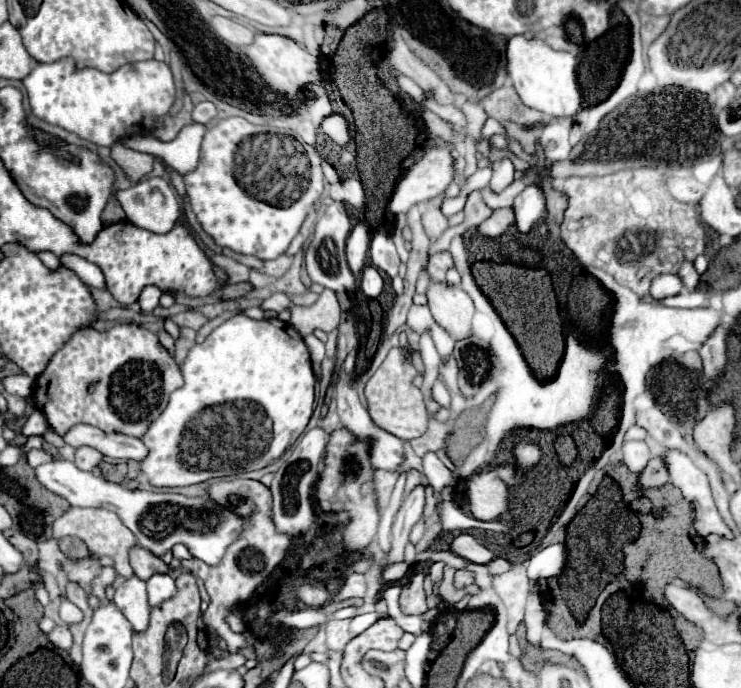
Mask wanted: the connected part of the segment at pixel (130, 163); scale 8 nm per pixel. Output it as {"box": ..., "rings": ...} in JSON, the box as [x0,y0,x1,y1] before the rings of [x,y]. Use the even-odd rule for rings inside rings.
{"box":[111,143,155,181],"rings":[[[115,143],[111,147],[111,157],[123,167],[123,171],[125,171],[129,181],[139,181],[147,173],[151,173],[153,161],[155,161],[153,155],[141,153],[141,151],[133,151],[133,149],[125,147],[123,143]]]}

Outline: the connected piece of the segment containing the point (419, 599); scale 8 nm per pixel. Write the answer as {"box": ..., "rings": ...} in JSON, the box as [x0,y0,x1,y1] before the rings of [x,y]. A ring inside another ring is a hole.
{"box":[401,573,427,613],"rings":[[[420,573],[414,574],[409,583],[401,587],[401,611],[403,613],[425,613],[427,611],[427,595],[423,587],[423,579],[420,579]]]}

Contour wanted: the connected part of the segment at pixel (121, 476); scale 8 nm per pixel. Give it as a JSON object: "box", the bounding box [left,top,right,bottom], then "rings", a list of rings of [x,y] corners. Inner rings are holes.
{"box":[101,461,127,483],"rings":[[[103,461],[101,465],[103,469],[103,477],[111,483],[125,483],[125,477],[127,477],[127,463],[119,463],[119,465],[109,465]]]}

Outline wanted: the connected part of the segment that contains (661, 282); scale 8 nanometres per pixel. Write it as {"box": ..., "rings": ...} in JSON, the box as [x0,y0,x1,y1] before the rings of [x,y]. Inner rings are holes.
{"box":[651,275,683,299],"rings":[[[659,275],[653,283],[651,283],[651,297],[655,299],[663,299],[669,295],[677,295],[681,291],[683,283],[677,275]]]}

